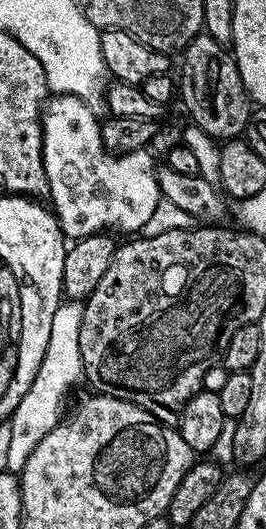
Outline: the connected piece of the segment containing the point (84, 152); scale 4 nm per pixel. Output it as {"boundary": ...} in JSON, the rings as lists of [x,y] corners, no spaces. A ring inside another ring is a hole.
{"boundary":[[[54,94],[46,102],[41,116],[43,165],[47,169],[49,182],[48,198],[53,199],[51,207],[56,214],[57,224],[61,227],[62,235],[69,241],[108,231],[140,232],[141,227],[151,221],[151,213],[155,213],[157,204],[162,202],[153,152],[148,149],[124,153],[108,151],[101,139],[100,130],[95,129],[95,123],[93,127],[93,111],[89,107],[92,106],[77,95]]]}

